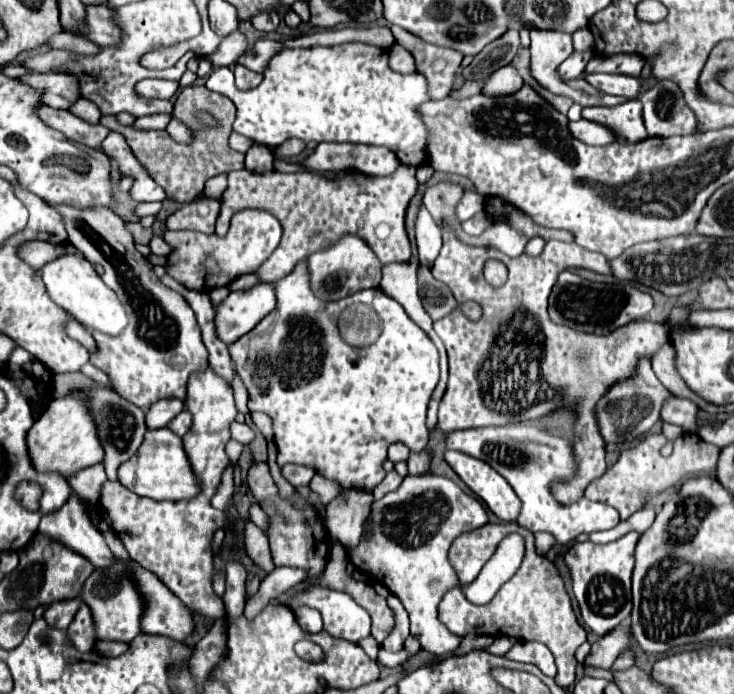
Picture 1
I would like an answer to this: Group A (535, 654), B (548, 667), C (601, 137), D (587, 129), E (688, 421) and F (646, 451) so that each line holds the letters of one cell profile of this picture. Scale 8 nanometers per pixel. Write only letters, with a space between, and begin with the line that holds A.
A B
C D
E
F

